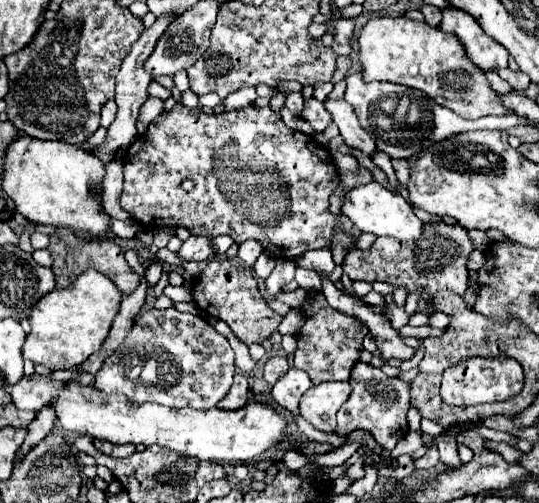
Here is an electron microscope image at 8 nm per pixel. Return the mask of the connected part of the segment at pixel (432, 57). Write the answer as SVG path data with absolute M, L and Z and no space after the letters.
M380 16L380 18L372 18L366 22L366 26L360 30L358 34L358 54L360 54L360 64L362 64L362 78L364 82L394 82L394 84L402 84L408 88L416 88L416 90L424 90L430 98L434 98L438 104L450 108L452 112L456 112L462 118L482 118L488 114L508 114L508 110L500 104L498 94L488 86L488 80L484 78L484 72L466 62L462 44L458 42L458 38L454 34L446 34L440 28L428 26L426 22L414 22L406 16Z

